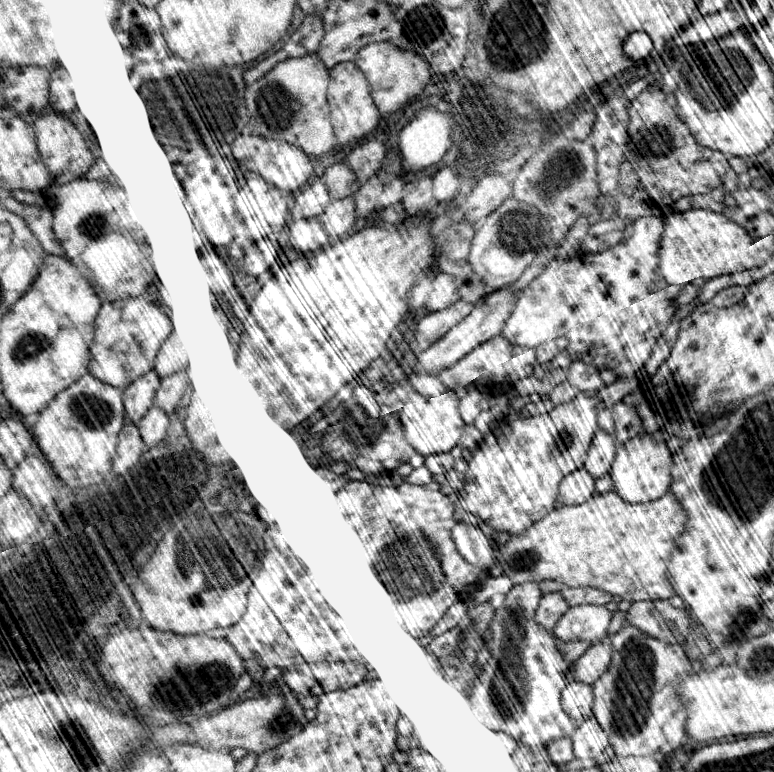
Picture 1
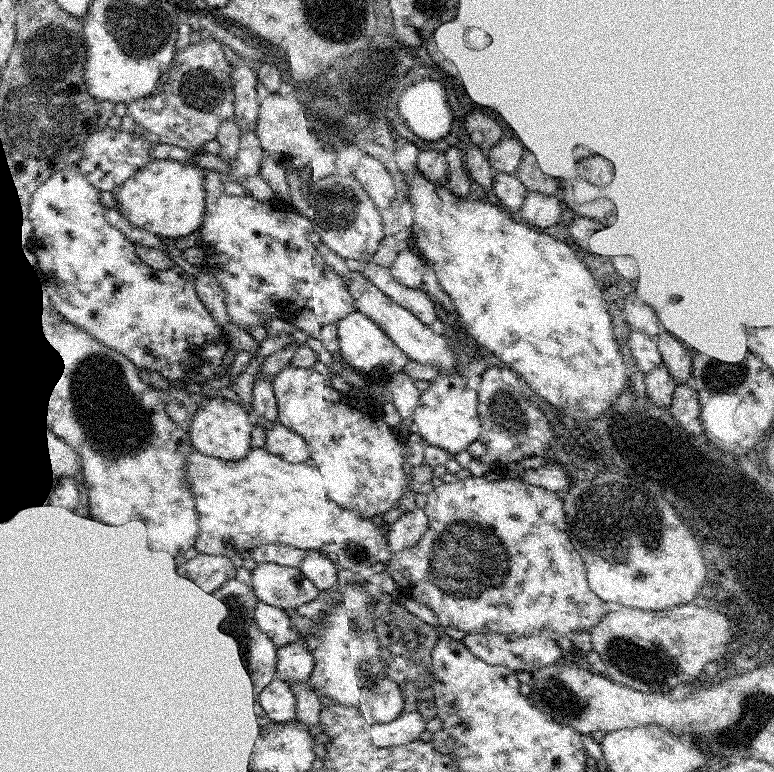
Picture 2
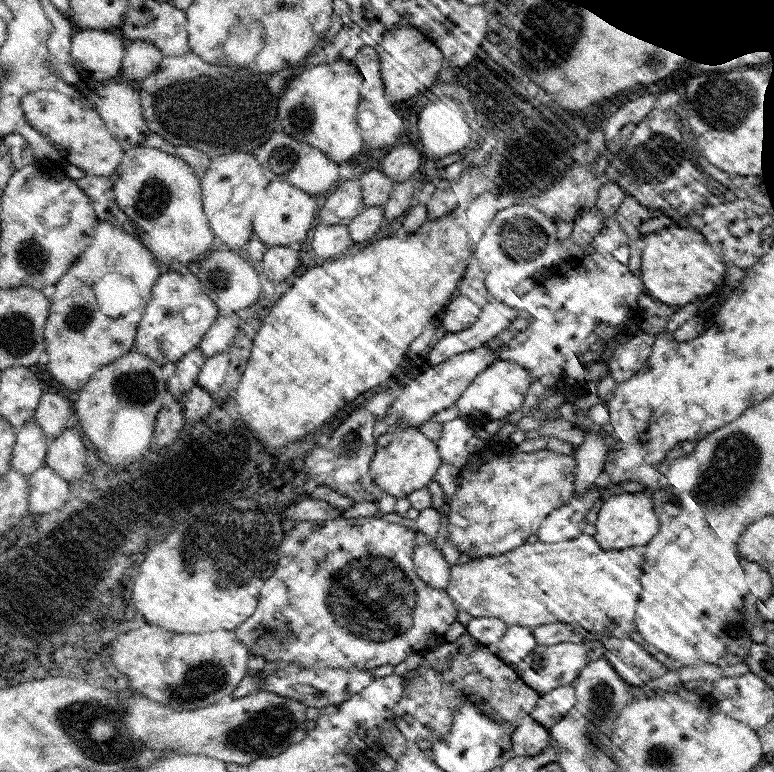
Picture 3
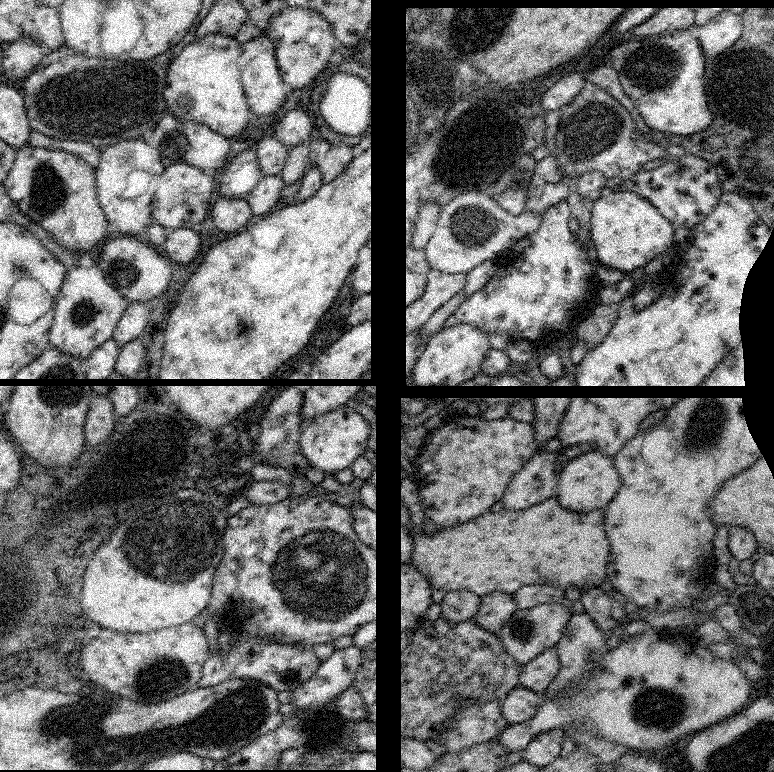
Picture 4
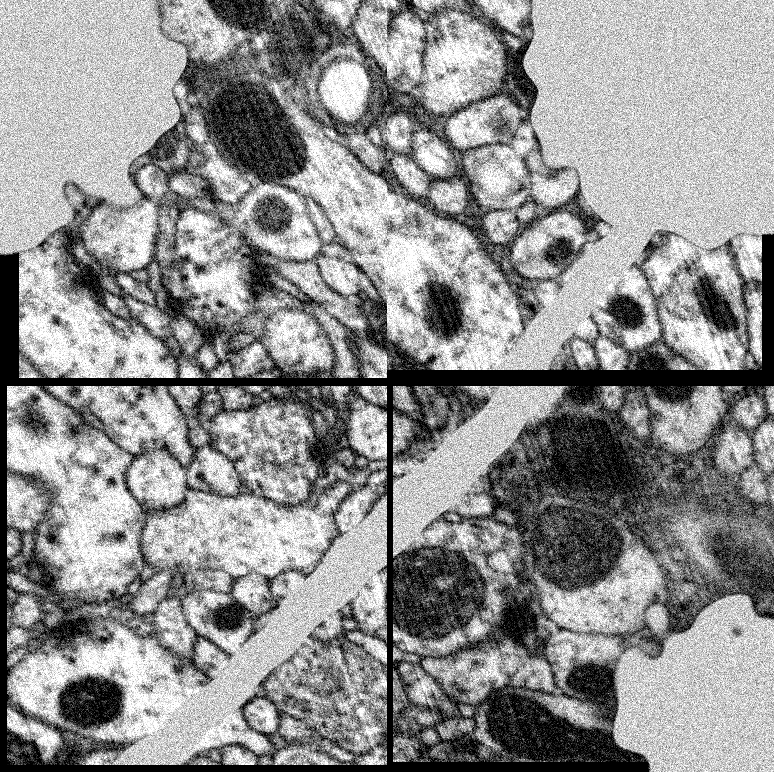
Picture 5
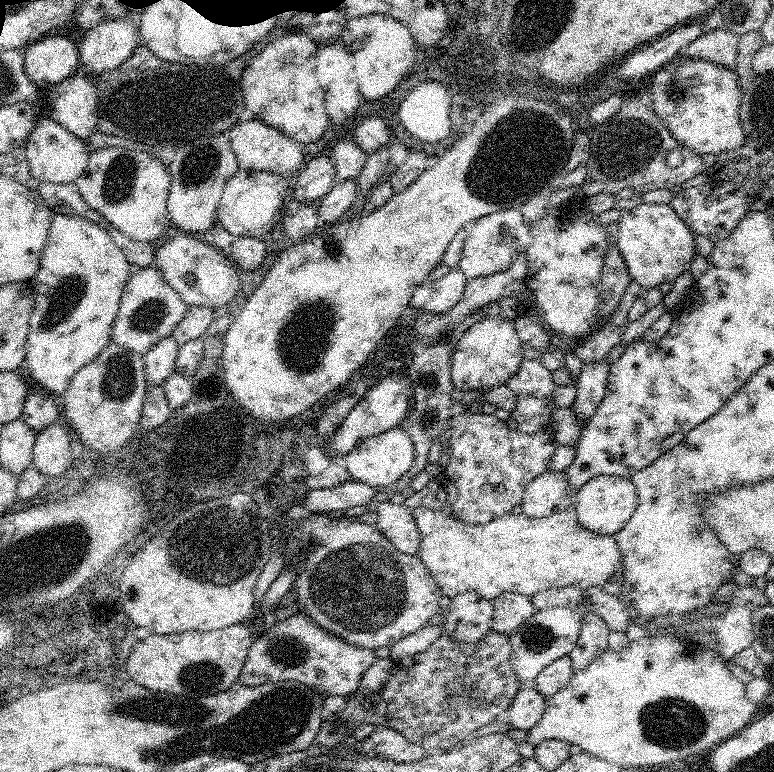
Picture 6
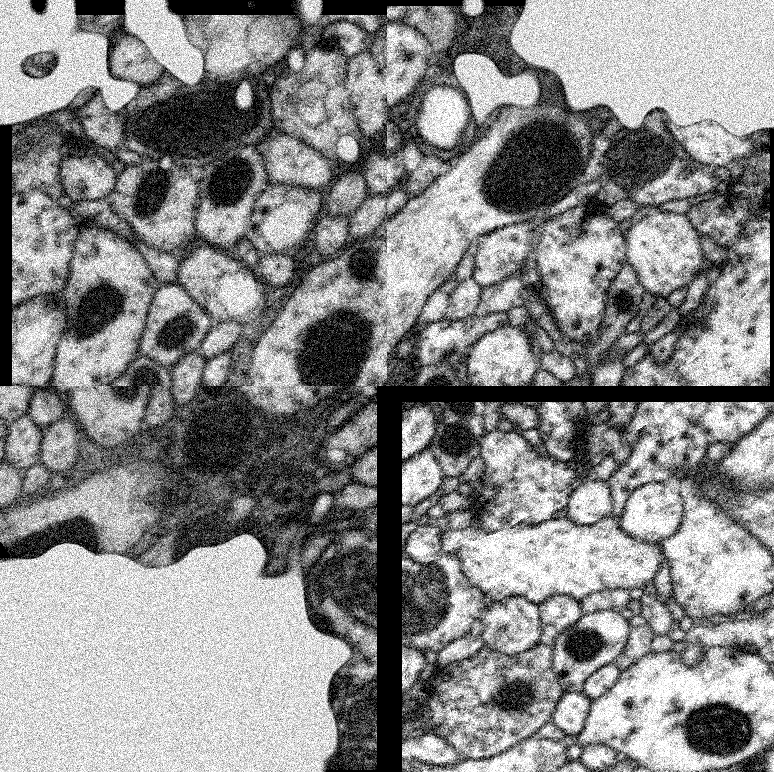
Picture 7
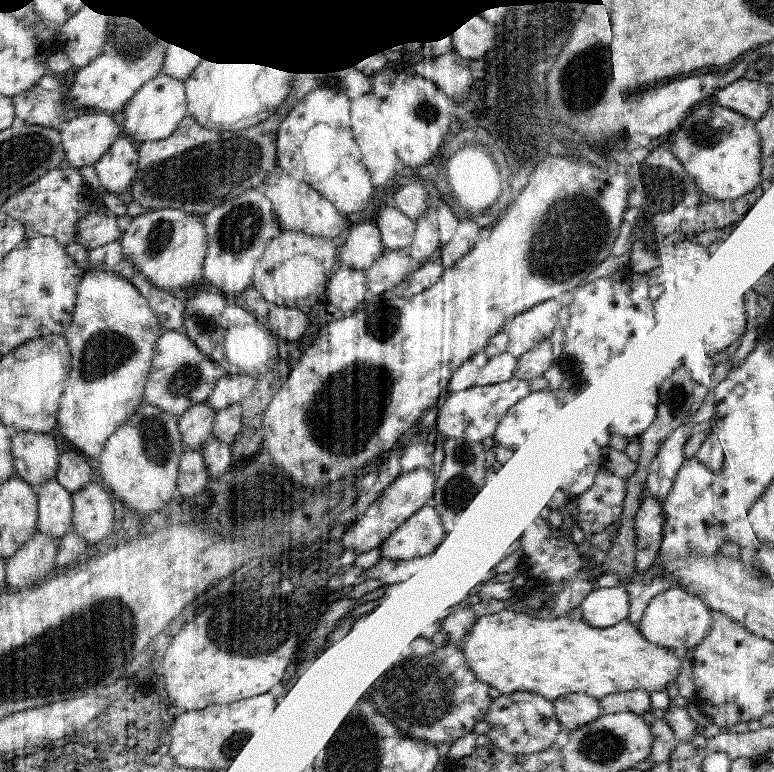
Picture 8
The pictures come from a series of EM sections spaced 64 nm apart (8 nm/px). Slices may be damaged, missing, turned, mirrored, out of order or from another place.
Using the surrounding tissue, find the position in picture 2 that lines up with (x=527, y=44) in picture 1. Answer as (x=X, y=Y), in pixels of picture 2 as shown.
(x=328, y=20)

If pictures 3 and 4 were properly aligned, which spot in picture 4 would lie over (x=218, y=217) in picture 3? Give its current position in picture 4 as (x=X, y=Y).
(x=118, y=209)

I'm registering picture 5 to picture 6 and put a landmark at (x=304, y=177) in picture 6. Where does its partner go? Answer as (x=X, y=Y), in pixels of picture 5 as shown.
(x=443, y=148)

